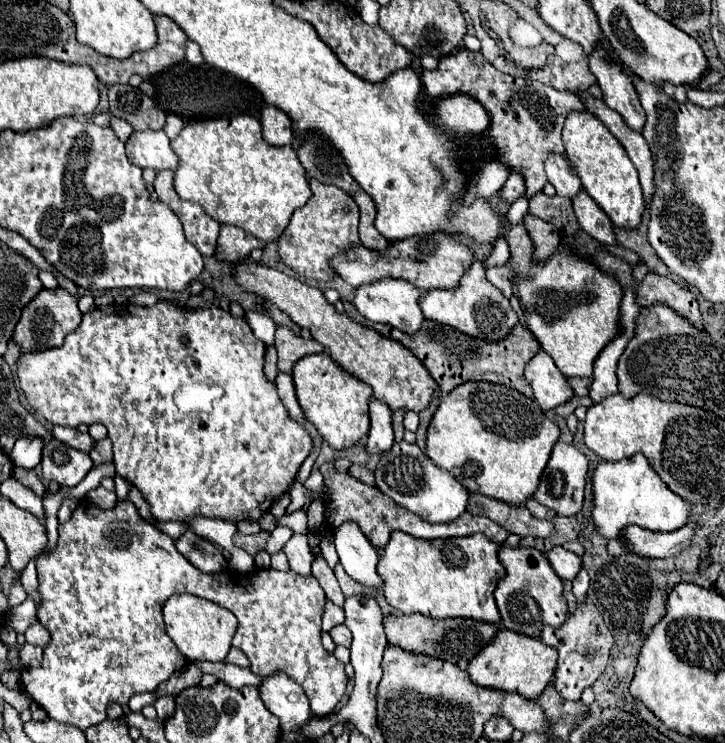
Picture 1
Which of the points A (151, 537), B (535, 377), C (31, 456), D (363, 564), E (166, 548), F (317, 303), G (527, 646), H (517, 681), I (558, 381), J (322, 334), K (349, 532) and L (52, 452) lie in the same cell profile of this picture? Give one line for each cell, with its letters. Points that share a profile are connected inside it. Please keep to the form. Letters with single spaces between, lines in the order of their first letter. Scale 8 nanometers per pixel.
A E
B I
C
D K
F J
G H
L

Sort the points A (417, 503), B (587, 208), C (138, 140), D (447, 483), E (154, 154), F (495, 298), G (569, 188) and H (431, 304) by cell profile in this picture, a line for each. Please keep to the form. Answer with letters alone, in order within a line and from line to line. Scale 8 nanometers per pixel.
A D
B
C E
F H
G

